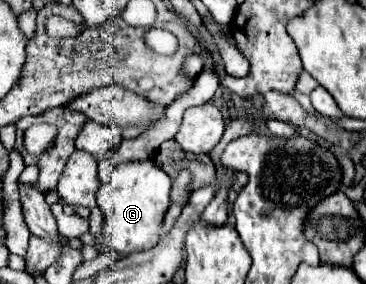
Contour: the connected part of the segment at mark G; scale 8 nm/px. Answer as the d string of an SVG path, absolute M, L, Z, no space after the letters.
M154 161L122 163L114 169L110 185L100 187L98 207L104 213L102 233L106 243L120 255L148 251L162 239L162 221L170 207L172 179Z

